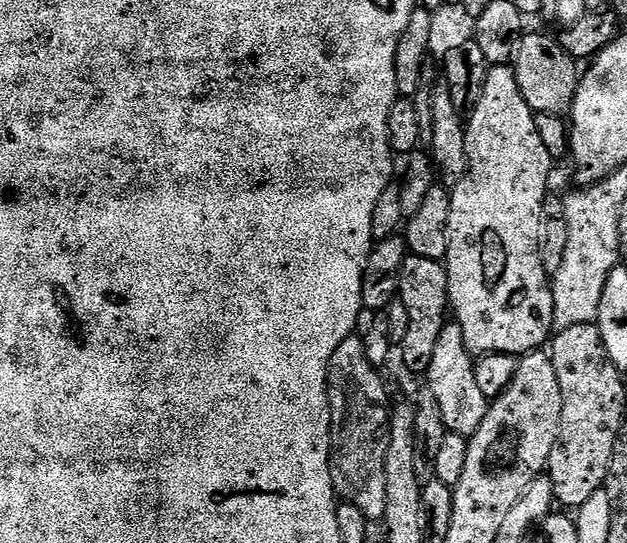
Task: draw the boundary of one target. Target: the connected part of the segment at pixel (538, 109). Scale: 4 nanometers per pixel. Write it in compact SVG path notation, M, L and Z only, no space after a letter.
M528 31L519 42L519 49L515 52L513 61L515 77L525 98L525 102L532 112L547 116L559 116L570 113L571 104L579 89L581 68L563 47L559 45L554 35L546 36L543 32Z

